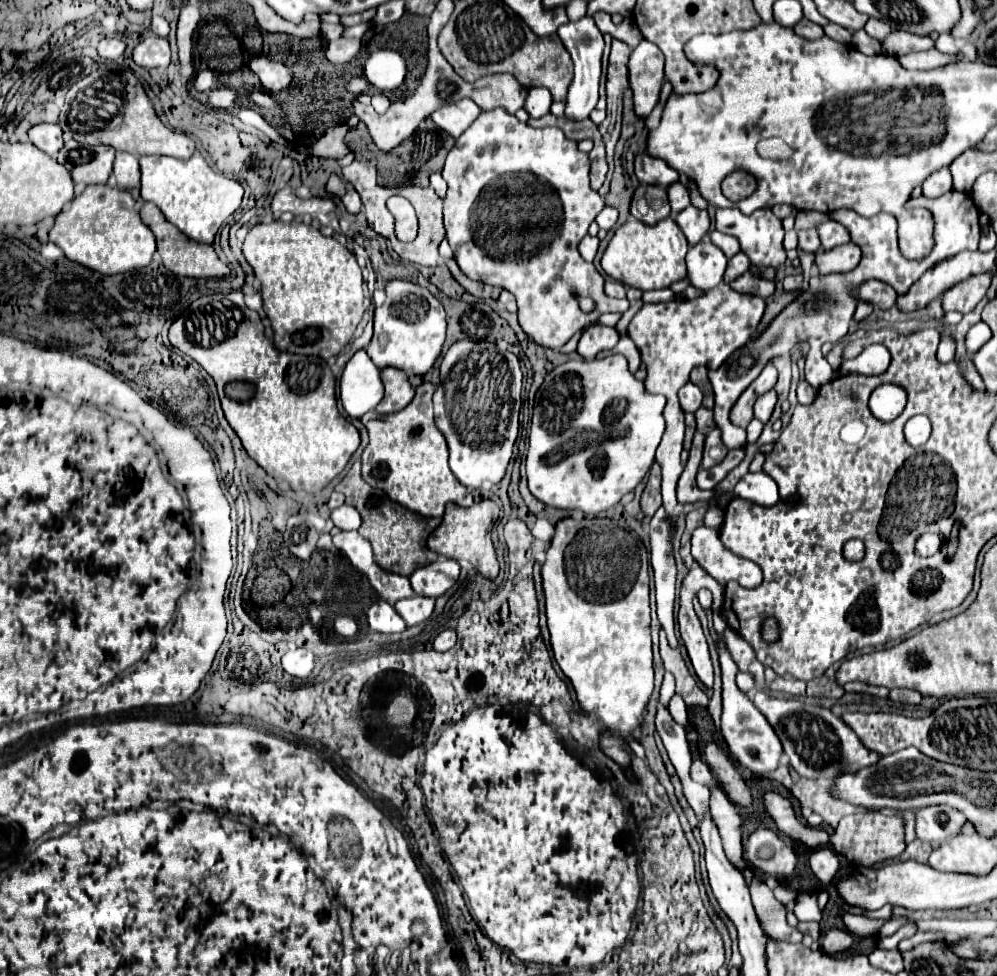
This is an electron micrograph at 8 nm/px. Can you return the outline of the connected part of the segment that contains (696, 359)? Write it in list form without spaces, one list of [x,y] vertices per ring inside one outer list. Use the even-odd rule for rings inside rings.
[[[719,284],[719,288],[707,290],[703,296],[695,300],[671,300],[665,304],[643,304],[643,308],[635,314],[635,318],[629,324],[629,338],[635,342],[635,346],[641,352],[641,358],[647,366],[647,378],[645,388],[651,394],[663,394],[667,398],[665,404],[665,434],[657,448],[657,462],[663,470],[663,506],[667,514],[677,520],[677,498],[675,498],[675,486],[683,472],[683,464],[679,460],[679,454],[683,450],[683,436],[685,436],[685,422],[683,422],[683,410],[677,400],[677,392],[681,386],[689,382],[689,374],[695,366],[707,366],[707,368],[719,368],[735,350],[739,350],[743,344],[747,344],[763,314],[765,314],[767,302],[761,296],[747,296],[741,292],[735,292],[729,284]]]

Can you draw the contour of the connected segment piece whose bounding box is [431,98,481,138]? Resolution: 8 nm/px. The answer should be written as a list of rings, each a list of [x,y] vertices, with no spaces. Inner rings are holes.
[[[465,98],[455,104],[441,106],[431,114],[431,118],[441,130],[451,134],[453,138],[459,138],[471,126],[471,122],[479,116],[479,112],[481,112],[479,106],[473,100]]]

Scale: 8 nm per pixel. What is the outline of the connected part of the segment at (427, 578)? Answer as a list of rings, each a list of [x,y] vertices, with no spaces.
[[[439,558],[411,574],[411,586],[419,596],[439,598],[459,578],[459,564],[451,558]]]

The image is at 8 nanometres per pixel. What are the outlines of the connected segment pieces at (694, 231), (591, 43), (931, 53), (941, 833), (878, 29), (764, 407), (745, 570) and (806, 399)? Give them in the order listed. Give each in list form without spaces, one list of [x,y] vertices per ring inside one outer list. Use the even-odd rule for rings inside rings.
[[[687,206],[687,210],[679,212],[675,216],[677,226],[683,230],[687,242],[693,246],[697,244],[709,230],[709,216],[705,210],[699,210],[695,206]]]
[[[585,16],[577,22],[569,22],[565,26],[561,26],[557,30],[563,46],[567,48],[567,52],[571,54],[571,60],[573,60],[573,66],[575,66],[575,76],[573,76],[573,82],[569,86],[569,94],[567,94],[567,108],[565,108],[565,116],[571,118],[571,120],[583,120],[591,114],[591,110],[595,108],[597,104],[597,90],[599,90],[599,78],[601,78],[601,56],[604,51],[604,38],[602,33],[597,30],[593,18]]]
[[[927,50],[927,52],[911,52],[907,56],[899,56],[899,62],[903,68],[913,68],[913,70],[933,70],[939,66],[945,66],[949,62],[957,60],[957,56],[947,56],[941,54],[939,50]]]
[[[927,806],[915,810],[915,832],[923,842],[937,842],[961,832],[967,818],[951,806]]]
[[[869,18],[869,22],[865,24],[865,32],[867,32],[869,36],[877,38],[877,40],[885,40],[885,38],[887,38],[887,34],[891,32],[891,28],[889,28],[887,24],[883,24],[883,22],[879,22],[879,20],[875,20],[875,18]]]
[[[769,390],[763,396],[759,396],[759,400],[755,402],[755,418],[759,418],[763,424],[767,424],[767,420],[771,418],[771,412],[775,408],[775,402],[777,402],[775,390]]]
[[[699,527],[691,536],[691,554],[721,586],[735,580],[743,588],[755,588],[761,582],[761,568],[723,548],[716,529]]]
[[[805,380],[800,381],[796,389],[799,404],[809,405],[817,396],[817,391]]]

